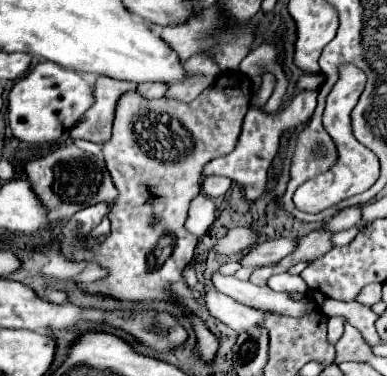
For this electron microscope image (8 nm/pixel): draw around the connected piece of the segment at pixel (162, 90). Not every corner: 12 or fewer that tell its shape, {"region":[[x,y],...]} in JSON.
{"region":[[141,83],[137,91],[149,99],[167,93],[167,83]]}

